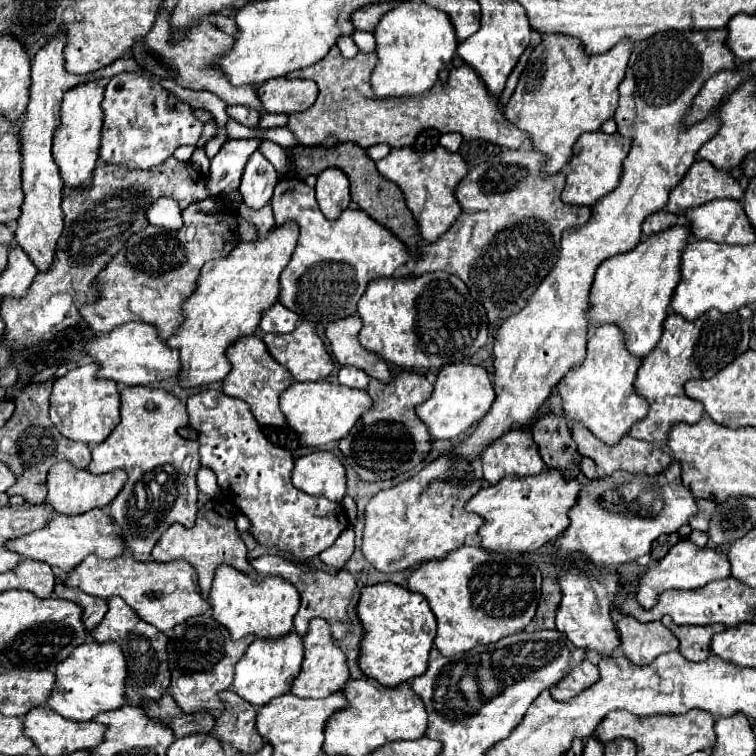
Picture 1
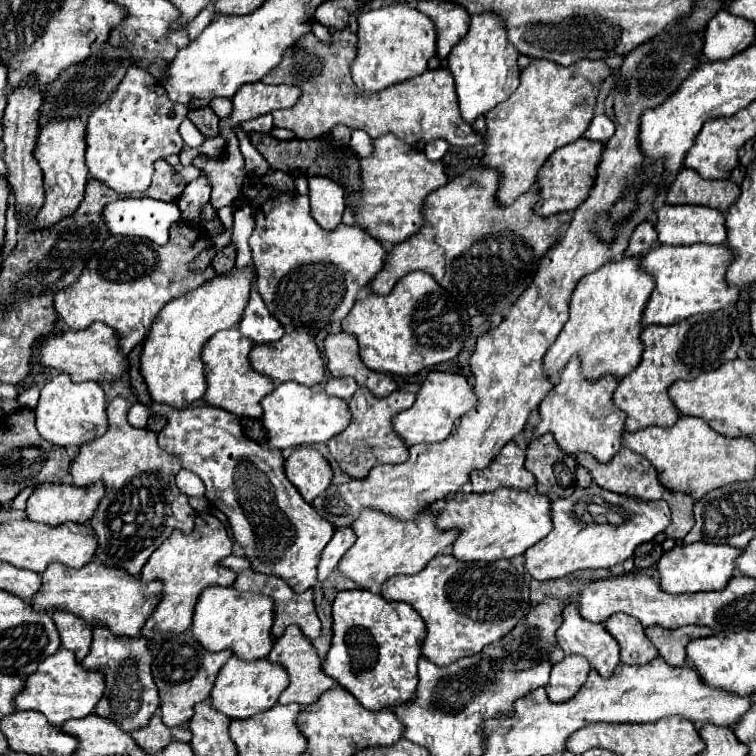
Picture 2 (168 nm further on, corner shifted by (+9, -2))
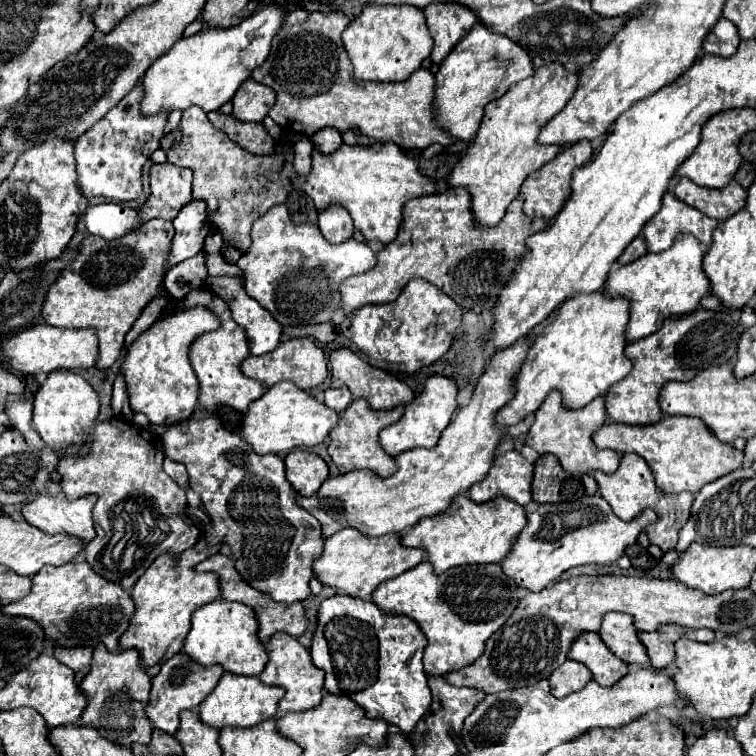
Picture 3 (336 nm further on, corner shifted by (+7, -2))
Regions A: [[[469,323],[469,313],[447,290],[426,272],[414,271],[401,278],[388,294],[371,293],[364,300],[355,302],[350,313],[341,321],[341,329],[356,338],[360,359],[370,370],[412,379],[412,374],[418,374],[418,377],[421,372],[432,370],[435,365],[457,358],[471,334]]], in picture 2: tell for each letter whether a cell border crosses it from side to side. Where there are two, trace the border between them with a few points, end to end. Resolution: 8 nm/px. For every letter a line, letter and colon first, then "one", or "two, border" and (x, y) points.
A: one

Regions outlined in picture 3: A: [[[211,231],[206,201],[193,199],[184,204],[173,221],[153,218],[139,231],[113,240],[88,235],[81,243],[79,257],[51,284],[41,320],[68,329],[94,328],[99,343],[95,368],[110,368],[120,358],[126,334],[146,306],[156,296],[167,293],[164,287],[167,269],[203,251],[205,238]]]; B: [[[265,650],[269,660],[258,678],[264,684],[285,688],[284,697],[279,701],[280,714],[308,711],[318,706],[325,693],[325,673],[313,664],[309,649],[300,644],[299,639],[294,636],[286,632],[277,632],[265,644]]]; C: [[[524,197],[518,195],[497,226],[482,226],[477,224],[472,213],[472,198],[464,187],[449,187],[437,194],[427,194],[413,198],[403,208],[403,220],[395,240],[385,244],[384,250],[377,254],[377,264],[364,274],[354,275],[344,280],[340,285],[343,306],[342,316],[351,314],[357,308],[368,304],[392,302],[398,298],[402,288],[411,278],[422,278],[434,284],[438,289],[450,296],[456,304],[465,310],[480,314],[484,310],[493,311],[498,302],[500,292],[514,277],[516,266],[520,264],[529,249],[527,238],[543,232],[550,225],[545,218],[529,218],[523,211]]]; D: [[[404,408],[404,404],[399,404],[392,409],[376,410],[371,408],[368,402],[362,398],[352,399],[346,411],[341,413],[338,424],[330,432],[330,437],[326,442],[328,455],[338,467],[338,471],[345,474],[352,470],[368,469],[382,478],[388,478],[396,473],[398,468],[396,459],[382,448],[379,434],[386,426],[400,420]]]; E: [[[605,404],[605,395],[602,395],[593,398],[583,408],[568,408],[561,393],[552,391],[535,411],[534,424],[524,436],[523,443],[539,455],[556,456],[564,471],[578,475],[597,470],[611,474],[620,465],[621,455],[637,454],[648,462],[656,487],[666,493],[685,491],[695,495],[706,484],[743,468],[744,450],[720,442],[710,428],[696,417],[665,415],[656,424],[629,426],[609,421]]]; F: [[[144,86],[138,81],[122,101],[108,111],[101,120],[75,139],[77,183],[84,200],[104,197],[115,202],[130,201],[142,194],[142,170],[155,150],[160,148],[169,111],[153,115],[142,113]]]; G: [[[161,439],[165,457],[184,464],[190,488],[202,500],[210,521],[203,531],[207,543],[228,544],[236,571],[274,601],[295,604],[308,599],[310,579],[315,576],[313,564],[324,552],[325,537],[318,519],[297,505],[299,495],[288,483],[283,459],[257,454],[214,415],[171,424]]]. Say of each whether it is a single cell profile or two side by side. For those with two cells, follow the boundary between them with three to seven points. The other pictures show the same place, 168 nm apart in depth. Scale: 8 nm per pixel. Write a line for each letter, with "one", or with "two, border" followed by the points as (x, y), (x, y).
A: two, border (173, 221), (174, 234), (171, 239), (170, 257), (166, 264), (167, 268)
B: one
C: one
D: one
E: two, border (609, 423), (604, 423), (591, 438), (599, 447), (614, 449), (620, 455)
F: one
G: one

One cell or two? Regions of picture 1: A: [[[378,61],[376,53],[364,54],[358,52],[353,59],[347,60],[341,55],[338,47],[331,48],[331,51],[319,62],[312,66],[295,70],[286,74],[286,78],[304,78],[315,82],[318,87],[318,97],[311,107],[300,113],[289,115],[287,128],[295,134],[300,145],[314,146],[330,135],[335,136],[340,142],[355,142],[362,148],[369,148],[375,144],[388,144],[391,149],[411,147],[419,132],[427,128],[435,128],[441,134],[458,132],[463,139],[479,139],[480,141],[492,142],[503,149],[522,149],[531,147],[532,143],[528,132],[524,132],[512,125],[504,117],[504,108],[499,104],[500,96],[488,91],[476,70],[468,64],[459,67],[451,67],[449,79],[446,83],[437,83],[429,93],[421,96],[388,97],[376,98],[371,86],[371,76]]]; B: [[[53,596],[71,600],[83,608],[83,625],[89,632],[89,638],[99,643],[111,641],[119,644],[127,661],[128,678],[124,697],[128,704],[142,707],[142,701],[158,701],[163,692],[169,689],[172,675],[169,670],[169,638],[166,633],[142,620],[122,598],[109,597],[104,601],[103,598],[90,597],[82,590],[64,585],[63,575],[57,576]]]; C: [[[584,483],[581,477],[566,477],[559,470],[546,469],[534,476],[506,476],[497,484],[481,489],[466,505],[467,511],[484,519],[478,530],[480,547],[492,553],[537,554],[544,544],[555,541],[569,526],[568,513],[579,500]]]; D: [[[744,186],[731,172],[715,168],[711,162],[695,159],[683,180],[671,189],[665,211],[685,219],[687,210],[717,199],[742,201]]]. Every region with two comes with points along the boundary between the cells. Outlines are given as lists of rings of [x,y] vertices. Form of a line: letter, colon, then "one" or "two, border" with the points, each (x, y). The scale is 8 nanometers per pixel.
A: one
B: two, border (107, 601), (107, 611), (103, 618), (88, 631)
C: one
D: one

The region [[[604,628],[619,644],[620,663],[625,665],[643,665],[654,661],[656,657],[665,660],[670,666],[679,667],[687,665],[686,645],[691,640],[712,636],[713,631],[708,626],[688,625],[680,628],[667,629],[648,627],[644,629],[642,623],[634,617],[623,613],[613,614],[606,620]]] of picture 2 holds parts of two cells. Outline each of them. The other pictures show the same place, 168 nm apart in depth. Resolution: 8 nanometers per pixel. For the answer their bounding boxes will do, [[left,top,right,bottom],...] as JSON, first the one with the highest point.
[[604,613,658,665],[645,625,713,666]]

